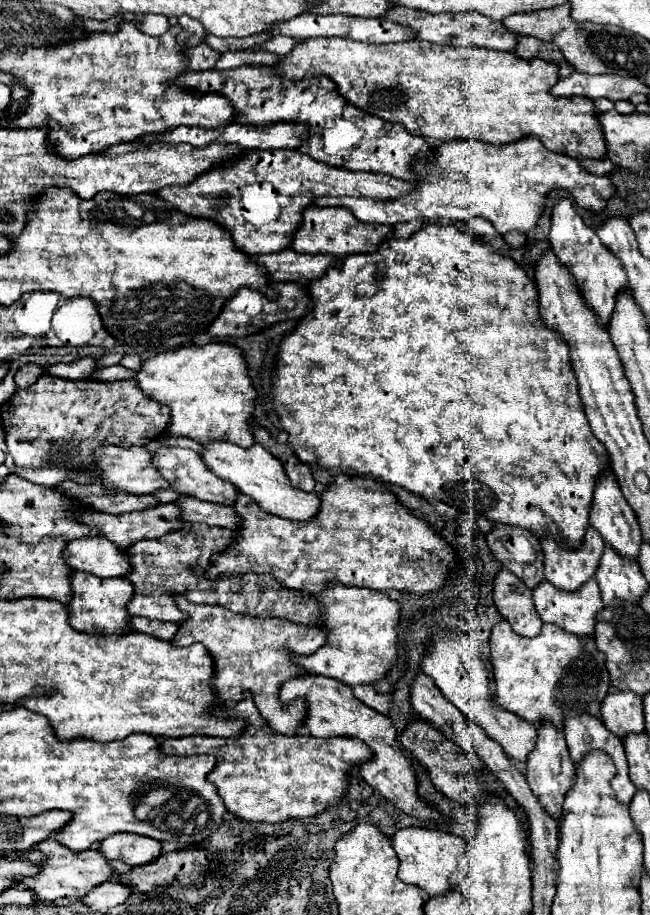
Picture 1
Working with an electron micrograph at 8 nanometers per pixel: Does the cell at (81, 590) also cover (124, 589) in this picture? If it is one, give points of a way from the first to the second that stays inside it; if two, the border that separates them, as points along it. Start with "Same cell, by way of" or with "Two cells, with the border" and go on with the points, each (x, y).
Same cell, by way of (94, 589)

